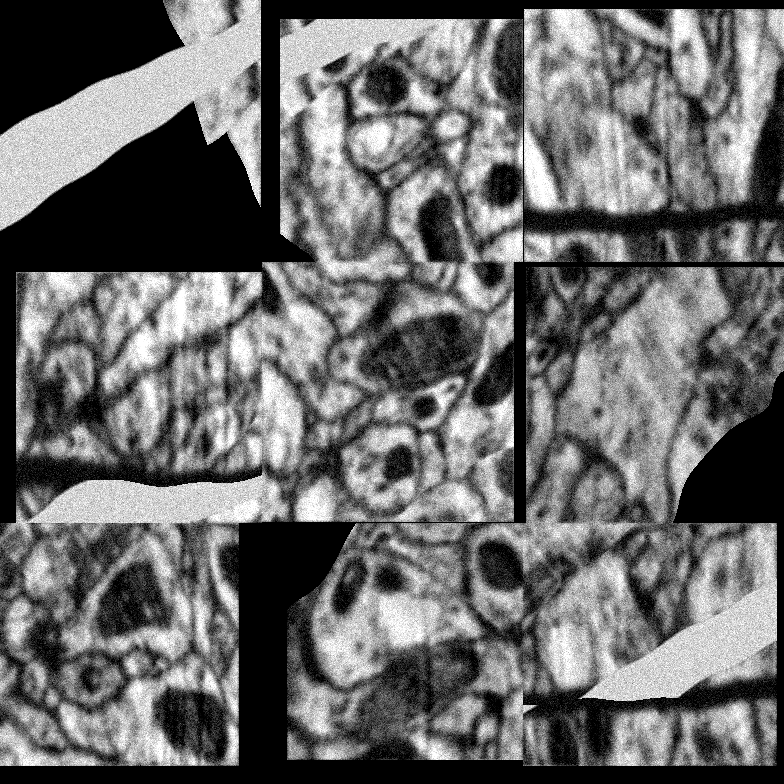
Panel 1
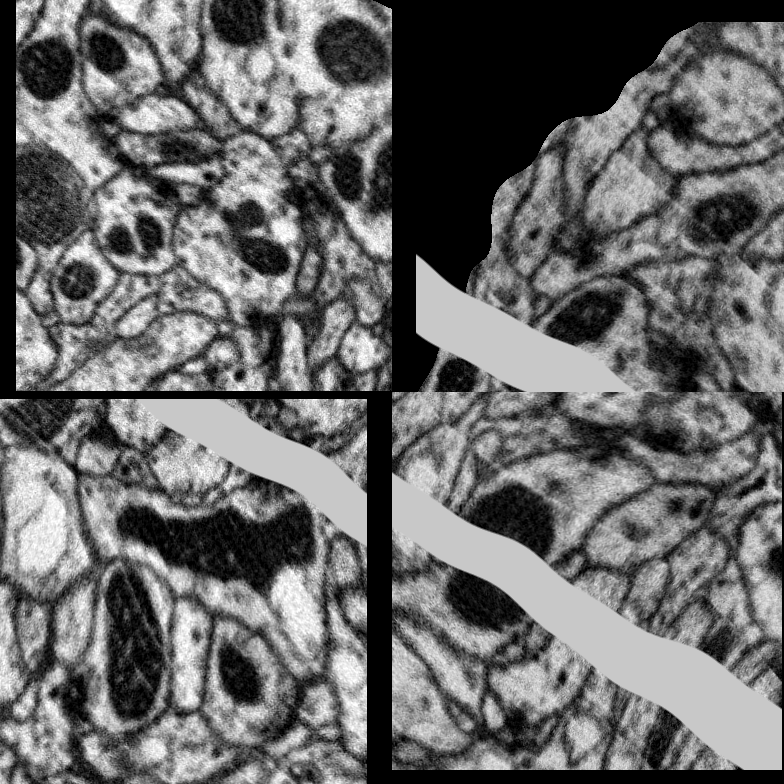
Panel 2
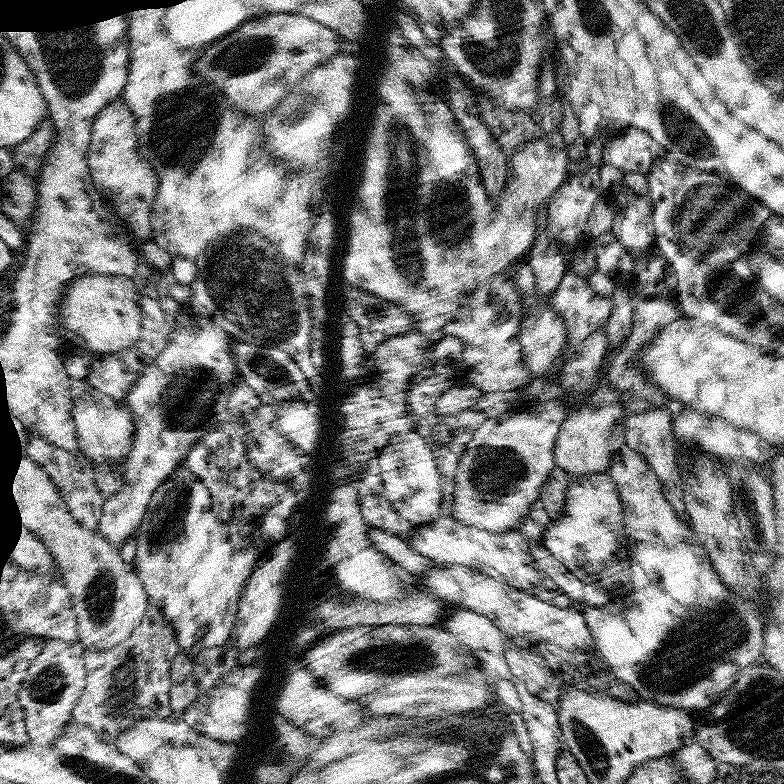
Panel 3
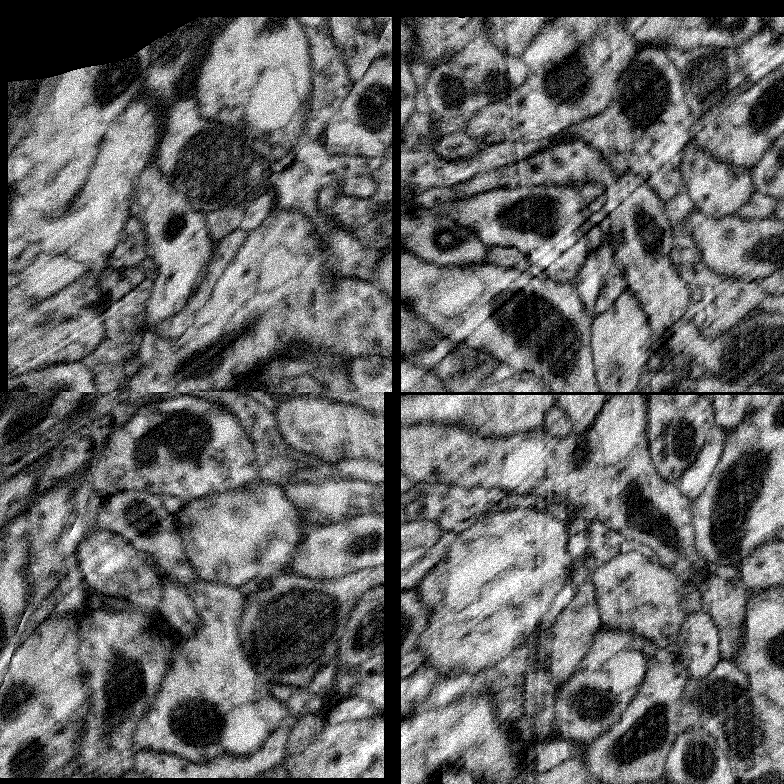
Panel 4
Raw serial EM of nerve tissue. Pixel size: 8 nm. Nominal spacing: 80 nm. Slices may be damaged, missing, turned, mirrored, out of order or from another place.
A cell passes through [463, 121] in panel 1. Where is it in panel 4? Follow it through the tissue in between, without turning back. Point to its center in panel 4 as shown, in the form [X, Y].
[179, 610]

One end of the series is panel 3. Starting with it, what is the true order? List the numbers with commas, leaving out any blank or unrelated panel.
3, 2, 4, 1

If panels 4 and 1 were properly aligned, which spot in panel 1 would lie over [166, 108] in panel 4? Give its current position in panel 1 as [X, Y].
[301, 708]

